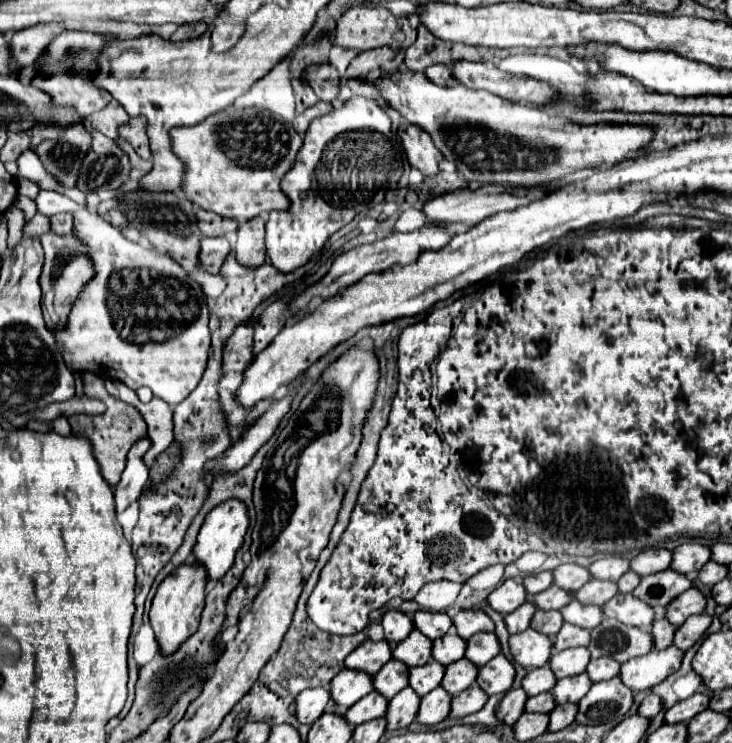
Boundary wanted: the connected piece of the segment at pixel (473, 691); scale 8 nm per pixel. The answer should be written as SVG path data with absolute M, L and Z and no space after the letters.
M469 686L467 690L463 690L457 698L451 700L451 712L449 718L463 718L469 716L477 710L483 708L483 704L487 702L487 694L479 688L479 686Z

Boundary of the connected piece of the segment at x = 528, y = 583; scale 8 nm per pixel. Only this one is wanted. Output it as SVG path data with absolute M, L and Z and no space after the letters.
M539 572L539 574L531 574L523 578L523 586L527 590L527 594L537 594L545 588L549 588L553 584L553 574L551 572Z

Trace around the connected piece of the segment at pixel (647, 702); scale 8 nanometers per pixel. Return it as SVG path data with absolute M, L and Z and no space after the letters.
M649 694L649 696L641 702L637 714L639 714L639 716L645 716L645 718L653 718L661 708L663 708L661 698L659 698L657 694Z

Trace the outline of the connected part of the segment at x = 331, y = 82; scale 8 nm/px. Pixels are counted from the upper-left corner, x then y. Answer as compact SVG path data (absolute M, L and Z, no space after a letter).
M311 64L305 70L303 82L307 82L315 90L319 100L333 102L339 94L341 76L333 64Z

